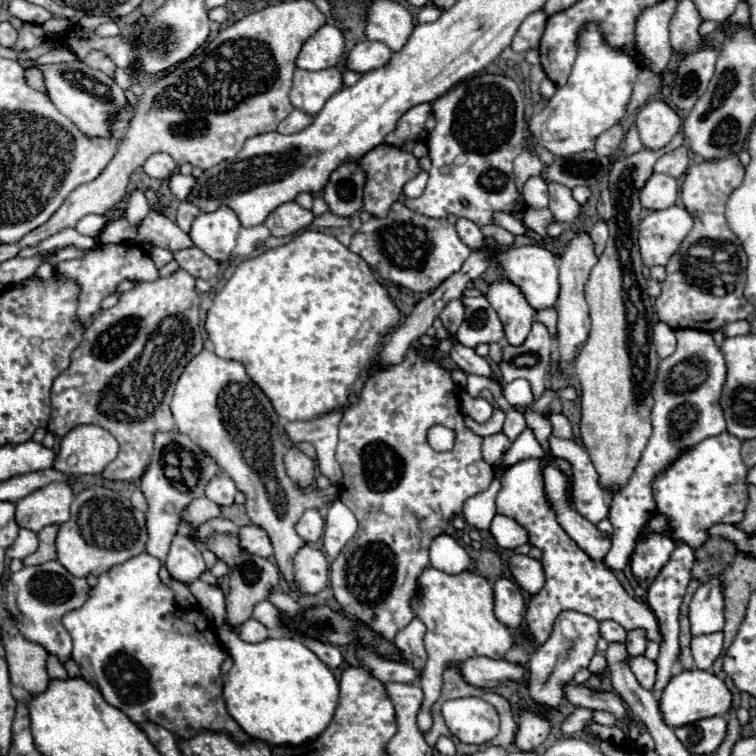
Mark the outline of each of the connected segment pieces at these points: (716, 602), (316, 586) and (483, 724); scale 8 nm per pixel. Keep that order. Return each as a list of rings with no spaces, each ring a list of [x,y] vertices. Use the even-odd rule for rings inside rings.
[[[712,576],[698,586],[690,602],[692,634],[710,634],[724,628],[724,582],[720,576]]]
[[[306,542],[294,556],[294,576],[304,594],[318,594],[328,582],[328,562],[310,542]]]
[[[478,698],[448,700],[442,706],[450,732],[466,744],[486,744],[498,734],[496,710]]]

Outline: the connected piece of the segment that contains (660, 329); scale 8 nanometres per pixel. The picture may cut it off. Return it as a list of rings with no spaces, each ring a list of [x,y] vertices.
[[[666,322],[654,324],[654,346],[660,358],[668,358],[676,350],[676,336],[674,330]]]

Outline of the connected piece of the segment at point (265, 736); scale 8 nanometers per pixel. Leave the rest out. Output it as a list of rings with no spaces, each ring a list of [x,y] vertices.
[[[232,630],[218,638],[222,640],[226,652],[234,660],[234,666],[226,674],[222,688],[226,710],[250,738],[268,742],[272,746],[300,746],[308,740],[314,740],[326,730],[338,706],[338,680],[314,652],[310,652],[302,642],[294,638],[268,638],[264,642],[250,644],[240,640]]]

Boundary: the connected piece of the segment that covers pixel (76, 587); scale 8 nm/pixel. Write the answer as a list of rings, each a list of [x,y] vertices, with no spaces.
[[[50,560],[46,564],[24,566],[20,572],[14,572],[6,582],[6,590],[6,608],[18,620],[20,632],[28,640],[42,644],[48,652],[56,652],[56,656],[60,656],[60,660],[66,662],[66,658],[72,652],[72,638],[62,626],[62,616],[68,610],[80,608],[80,604],[84,604],[90,590],[88,580],[72,576],[58,560]]]

